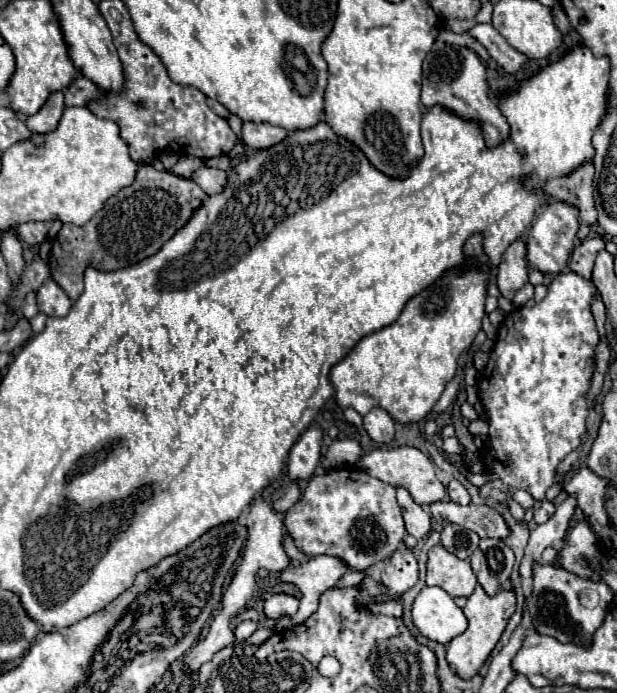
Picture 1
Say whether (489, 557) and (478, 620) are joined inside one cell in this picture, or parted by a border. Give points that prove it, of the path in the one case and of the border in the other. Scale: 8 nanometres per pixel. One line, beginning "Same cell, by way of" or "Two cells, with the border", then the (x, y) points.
Two cells, with the border (478, 585), (481, 585), (489, 596), (494, 596), (499, 593), (501, 588), (509, 586)

